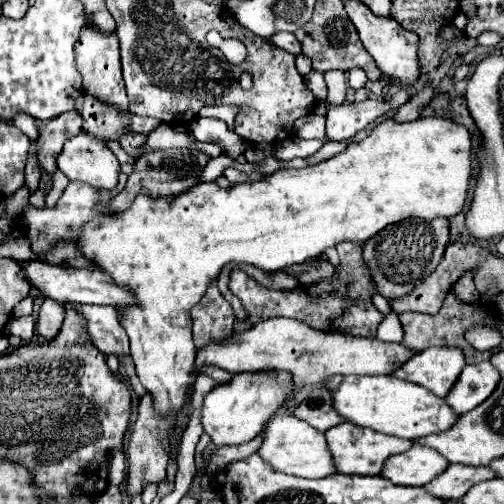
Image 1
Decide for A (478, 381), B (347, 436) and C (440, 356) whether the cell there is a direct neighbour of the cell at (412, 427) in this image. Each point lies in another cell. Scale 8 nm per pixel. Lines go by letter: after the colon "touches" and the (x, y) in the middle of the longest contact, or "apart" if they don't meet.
A: touches (451, 406)
B: touches (379, 432)
C: touches (419, 384)

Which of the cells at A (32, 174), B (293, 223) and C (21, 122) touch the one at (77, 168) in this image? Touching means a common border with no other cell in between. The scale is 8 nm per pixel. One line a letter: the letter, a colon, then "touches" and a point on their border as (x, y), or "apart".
A: apart
B: touches (85, 183)
C: apart

